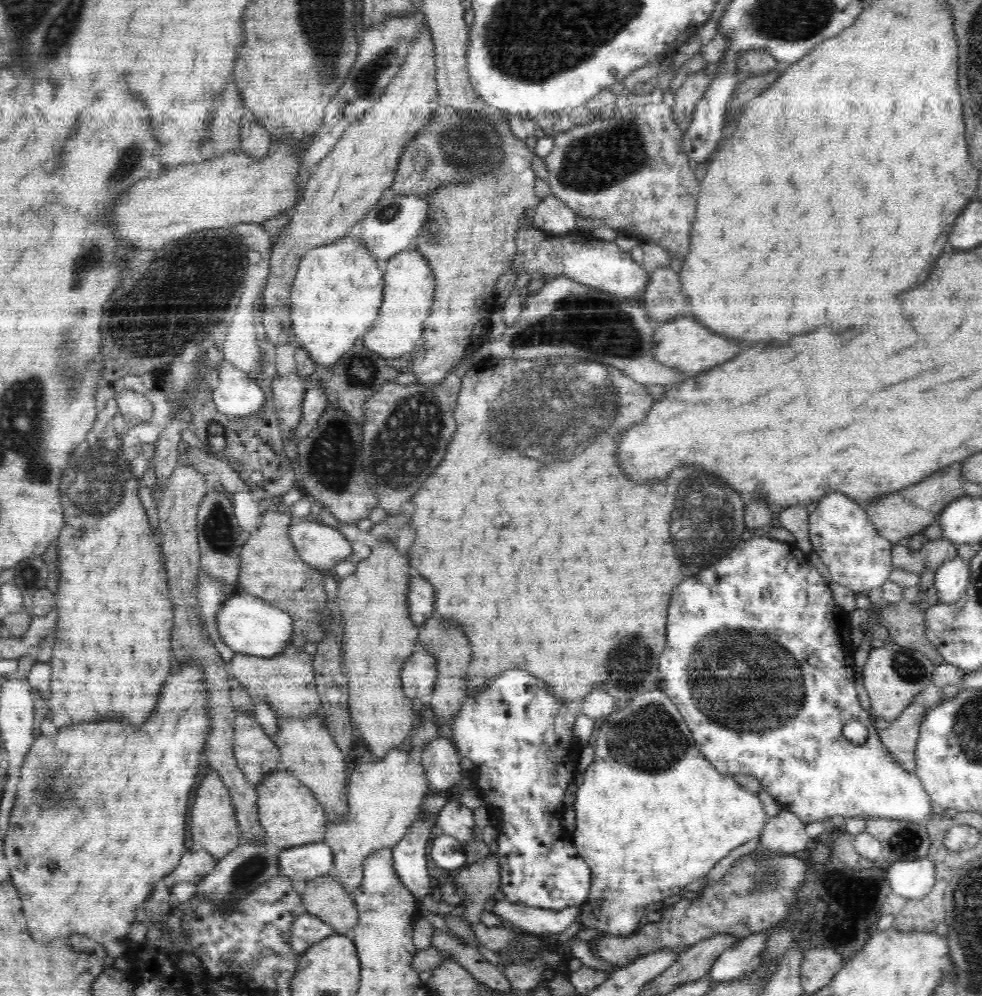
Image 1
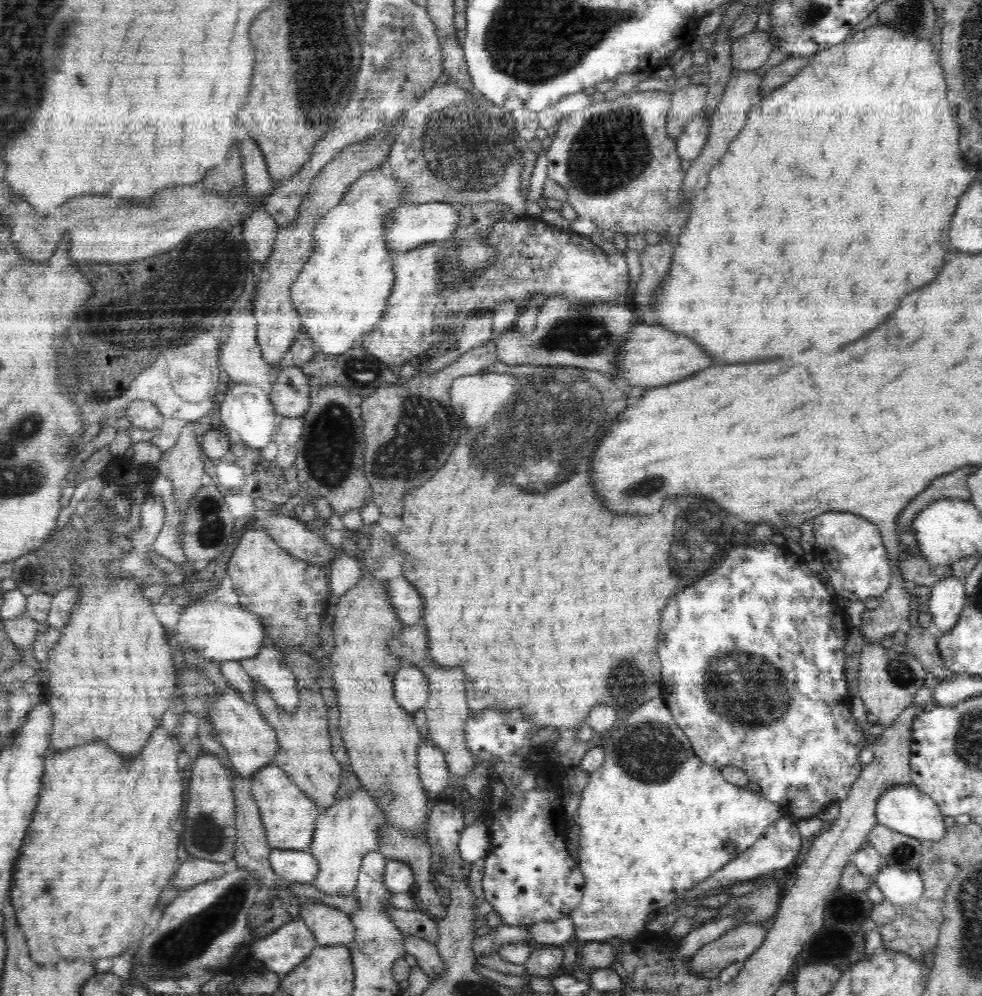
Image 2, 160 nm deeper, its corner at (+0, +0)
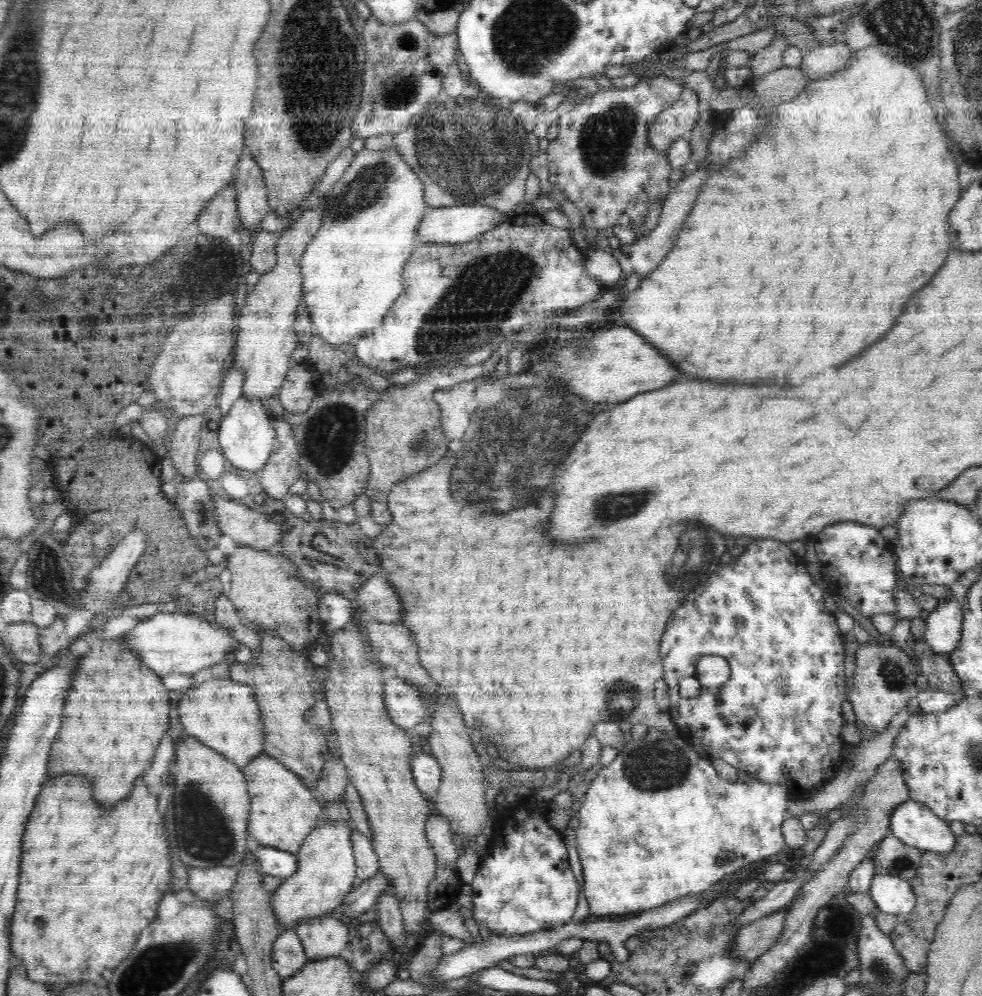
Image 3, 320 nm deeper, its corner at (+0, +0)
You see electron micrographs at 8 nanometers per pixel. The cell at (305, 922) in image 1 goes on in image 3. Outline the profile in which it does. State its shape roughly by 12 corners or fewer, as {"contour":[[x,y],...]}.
{"contour":[[296,930],[273,944],[272,968],[285,980],[309,960]]}

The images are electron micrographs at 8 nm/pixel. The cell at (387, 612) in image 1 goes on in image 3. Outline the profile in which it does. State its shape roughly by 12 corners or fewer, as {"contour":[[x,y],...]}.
{"contour":[[353,618],[321,688],[407,936],[437,867],[410,732]]}

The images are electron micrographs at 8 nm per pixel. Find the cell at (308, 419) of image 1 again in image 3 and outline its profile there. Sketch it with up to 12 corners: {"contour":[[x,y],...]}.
{"contour":[[291,424],[273,425],[275,450],[257,474],[265,494],[283,500],[300,480]]}

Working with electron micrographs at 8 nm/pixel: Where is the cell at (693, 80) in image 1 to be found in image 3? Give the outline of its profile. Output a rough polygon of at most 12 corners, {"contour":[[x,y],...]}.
{"contour":[[697,92],[680,98],[648,127],[649,146],[667,151],[690,134],[701,110]]}

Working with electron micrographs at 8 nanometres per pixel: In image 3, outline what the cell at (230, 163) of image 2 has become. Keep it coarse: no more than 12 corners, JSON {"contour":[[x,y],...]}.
{"contour":[[236,190],[220,194],[198,218],[200,233],[228,240],[240,219]]}

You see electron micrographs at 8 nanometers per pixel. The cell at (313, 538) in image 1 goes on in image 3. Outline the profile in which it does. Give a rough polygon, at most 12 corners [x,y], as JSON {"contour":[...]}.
{"contour":[[232,498],[213,505],[221,534],[237,546],[268,550],[283,521]]}

